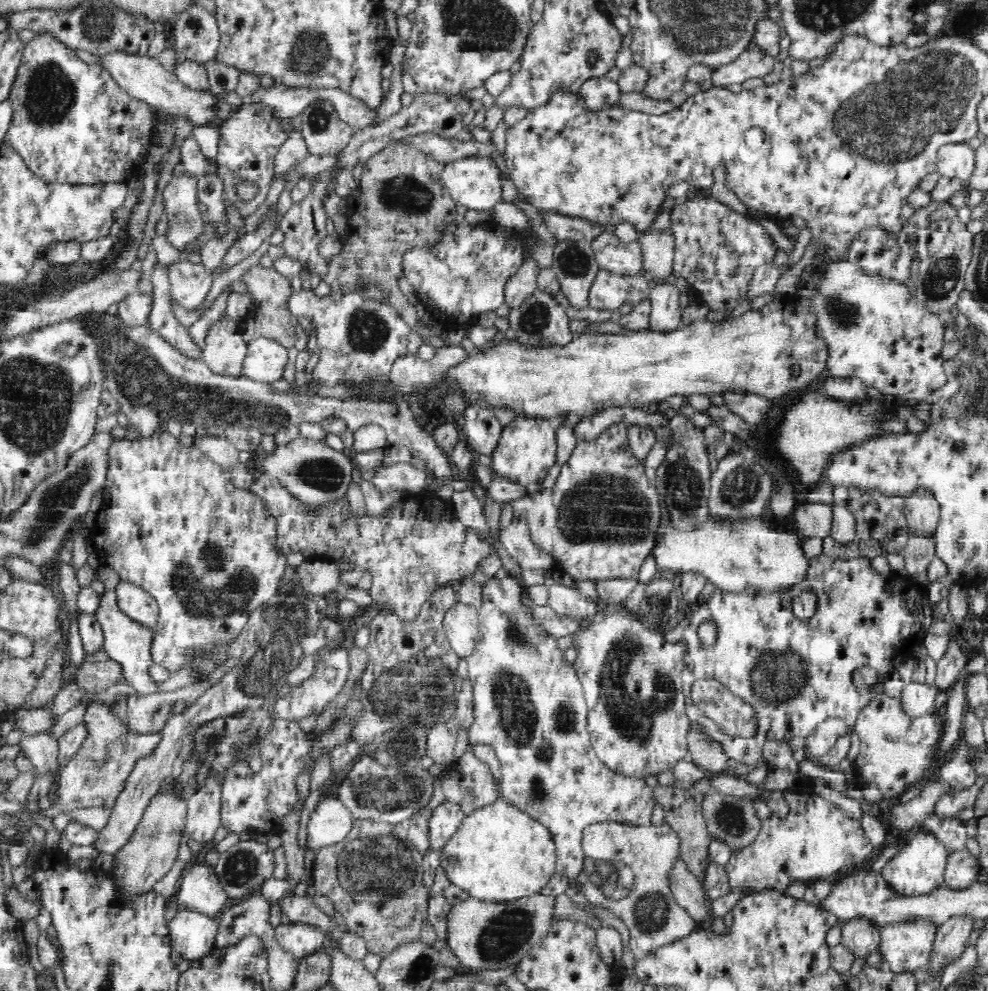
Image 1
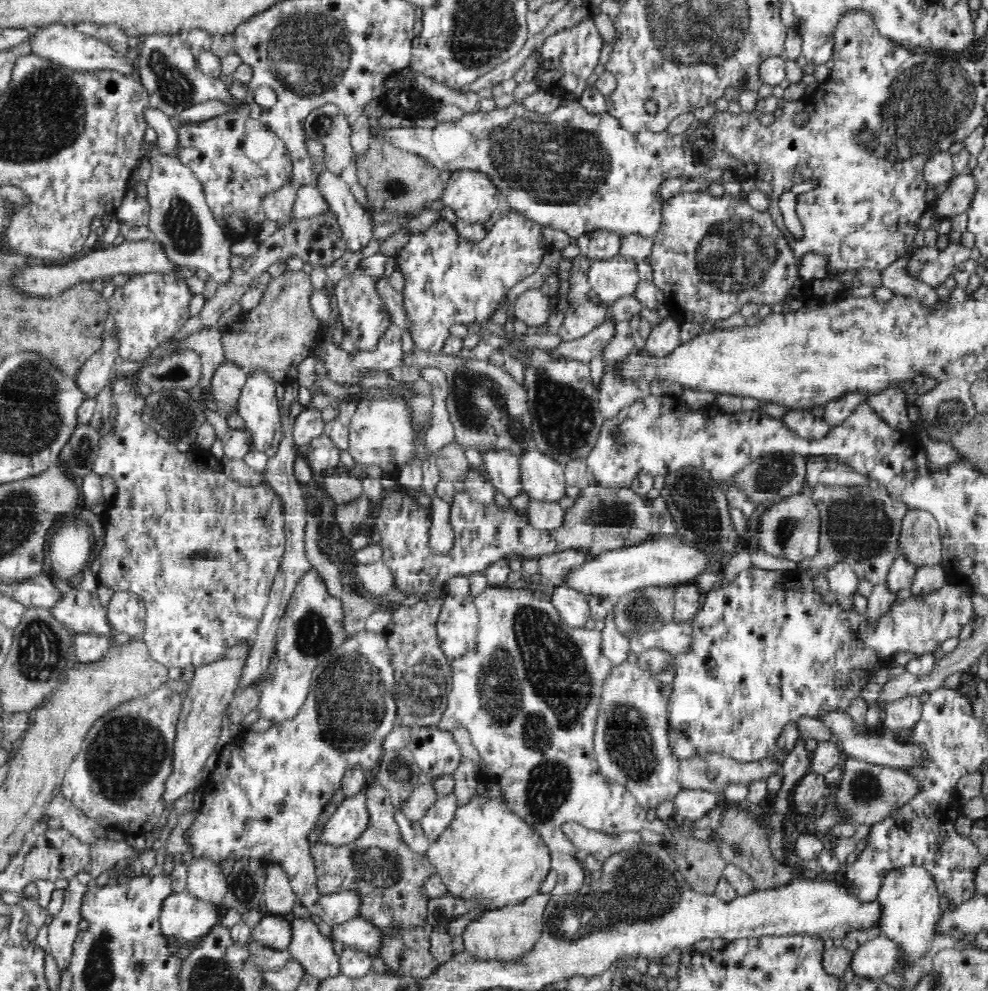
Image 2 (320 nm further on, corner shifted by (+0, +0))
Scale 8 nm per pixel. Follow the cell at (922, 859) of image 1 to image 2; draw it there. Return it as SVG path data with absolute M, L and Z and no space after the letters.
M902 866L895 870L890 870L882 882L877 900L882 905L883 920L881 921L880 932L886 934L889 938L896 939L902 945L902 955L906 959L906 970L912 968L922 956L926 955L932 946L934 938L934 926L938 922L941 914L940 902L941 895L937 888L937 880L933 876L933 872L924 866Z

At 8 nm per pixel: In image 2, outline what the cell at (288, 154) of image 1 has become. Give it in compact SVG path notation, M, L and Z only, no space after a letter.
M288 181L278 190L267 192L264 198L265 216L278 221L280 225L285 227L285 230L289 228L292 221L292 205L296 198L297 189L298 187L292 181Z

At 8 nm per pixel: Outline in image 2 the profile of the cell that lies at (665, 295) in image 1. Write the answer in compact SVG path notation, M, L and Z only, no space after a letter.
M673 314L662 318L658 326L651 328L650 335L645 340L645 347L654 355L667 355L680 344L681 322Z

